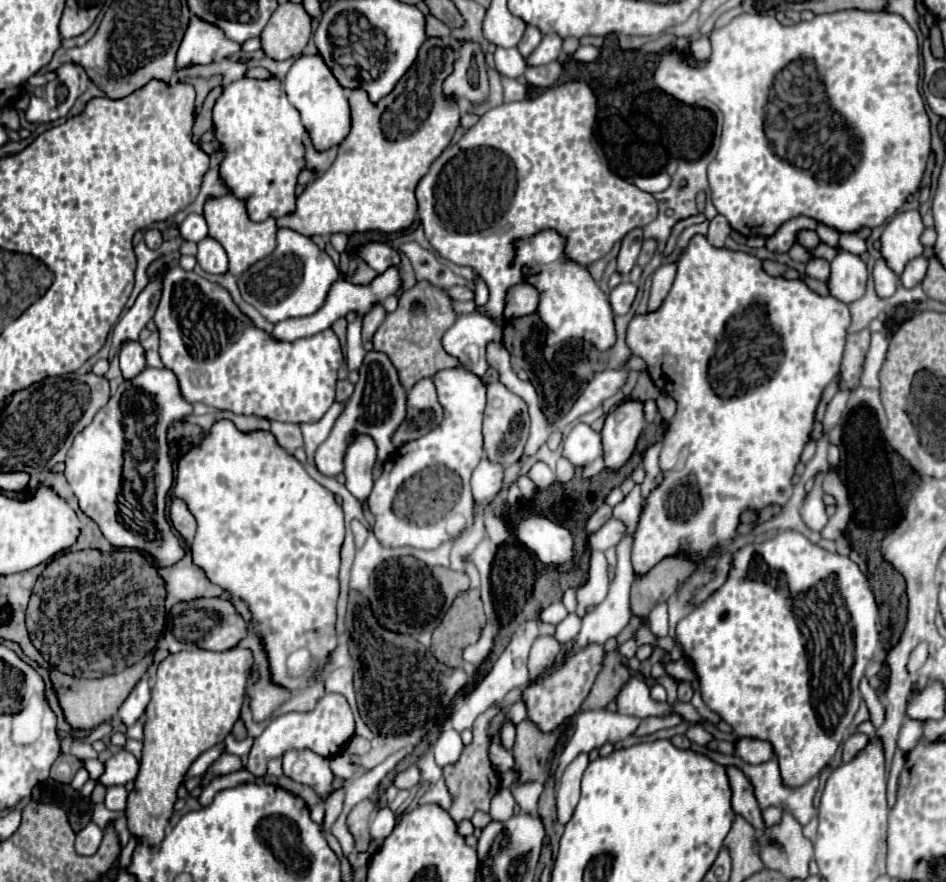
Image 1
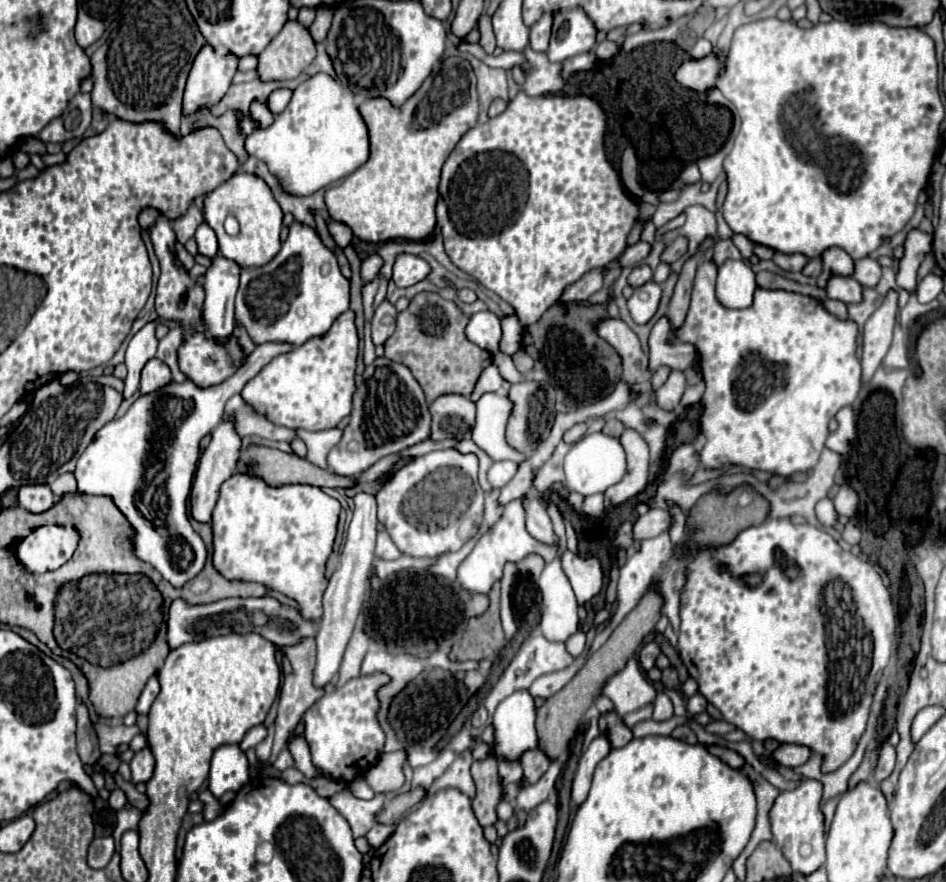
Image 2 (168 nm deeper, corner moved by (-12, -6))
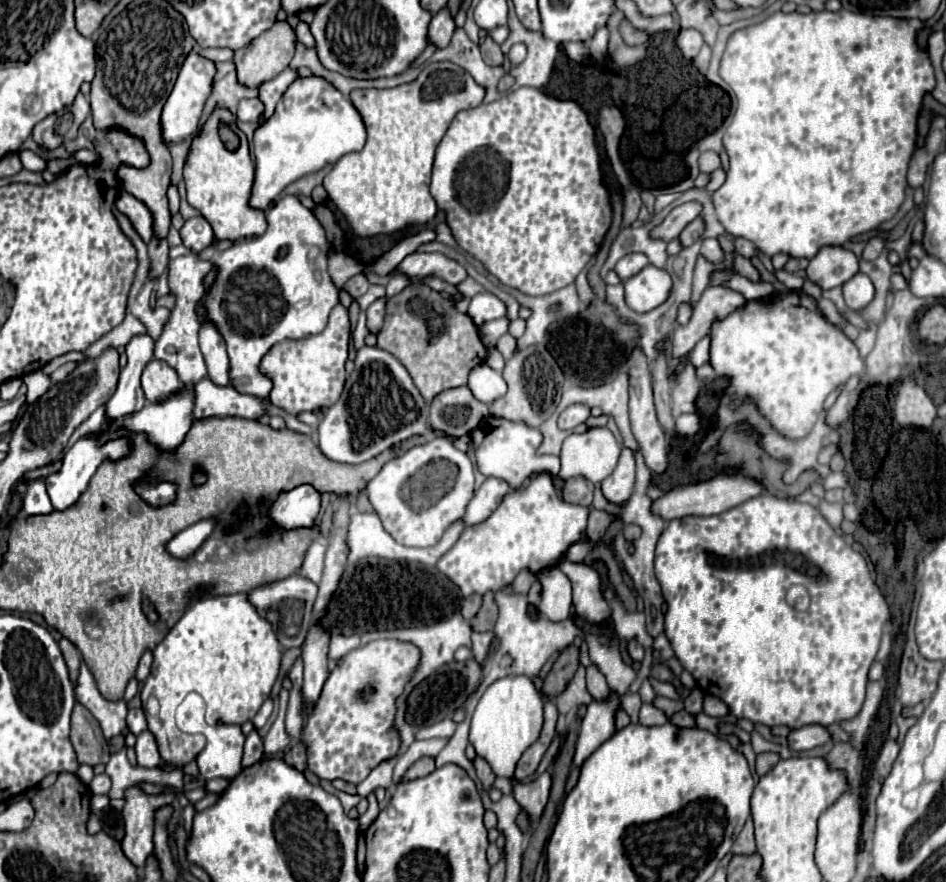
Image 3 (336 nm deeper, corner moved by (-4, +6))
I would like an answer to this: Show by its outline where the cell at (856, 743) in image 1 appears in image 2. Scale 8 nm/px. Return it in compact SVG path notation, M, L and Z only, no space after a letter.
M884 743L880 747L878 763L876 763L876 769L874 769L874 779L876 781L884 781L892 773L894 763L896 763L896 749L890 743Z

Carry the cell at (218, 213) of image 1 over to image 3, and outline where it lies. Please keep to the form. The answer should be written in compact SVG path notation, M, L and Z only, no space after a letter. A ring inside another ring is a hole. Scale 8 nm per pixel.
M216 109L212 117L206 121L202 135L194 139L192 151L184 167L184 181L190 205L198 209L202 217L212 225L216 239L228 239L232 243L258 237L266 229L266 213L250 205L250 189L254 183L254 161L250 155L249 142L235 122L236 117L228 110ZM222 121L230 124L240 137L240 145L234 151L226 149L226 145L218 135Z

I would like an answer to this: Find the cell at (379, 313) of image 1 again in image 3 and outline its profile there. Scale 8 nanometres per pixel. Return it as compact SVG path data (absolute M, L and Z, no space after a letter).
M380 297L366 309L366 317L368 317L366 325L368 325L370 333L378 333L380 331L382 321L384 321L384 307L386 307L386 299Z

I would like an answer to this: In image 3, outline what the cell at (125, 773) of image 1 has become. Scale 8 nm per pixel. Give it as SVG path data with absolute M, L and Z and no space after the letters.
M142 731L136 737L136 759L140 767L158 767L162 763L154 735L150 731Z

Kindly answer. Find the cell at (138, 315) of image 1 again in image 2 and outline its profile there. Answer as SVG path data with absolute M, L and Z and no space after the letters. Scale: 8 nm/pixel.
M146 323L130 341L126 349L126 367L128 377L124 381L124 399L132 397L140 389L140 373L142 367L156 355L158 339L154 335L156 323Z

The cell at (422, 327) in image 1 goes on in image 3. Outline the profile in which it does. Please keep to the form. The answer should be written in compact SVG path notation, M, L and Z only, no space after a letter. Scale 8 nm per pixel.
M418 281L410 283L402 293L386 301L386 319L378 333L378 347L392 353L408 369L414 385L420 389L426 401L432 401L432 397L444 389L466 385L468 373L486 359L486 347L480 341L478 327L472 323L472 319L466 313L458 313L454 305L448 303L440 293Z

